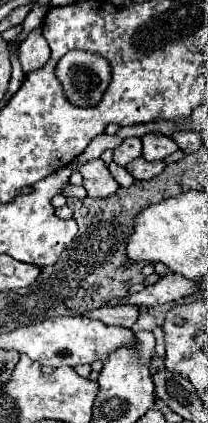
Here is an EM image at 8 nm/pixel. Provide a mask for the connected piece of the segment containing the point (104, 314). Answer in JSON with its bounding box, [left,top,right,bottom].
[85,305,139,329]

